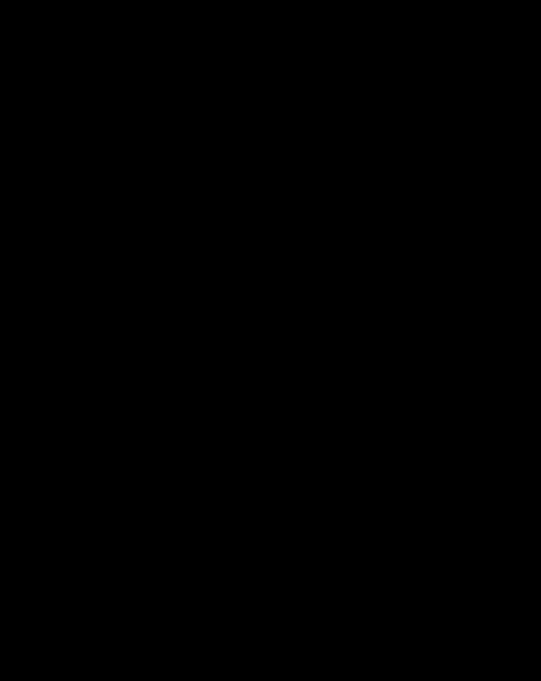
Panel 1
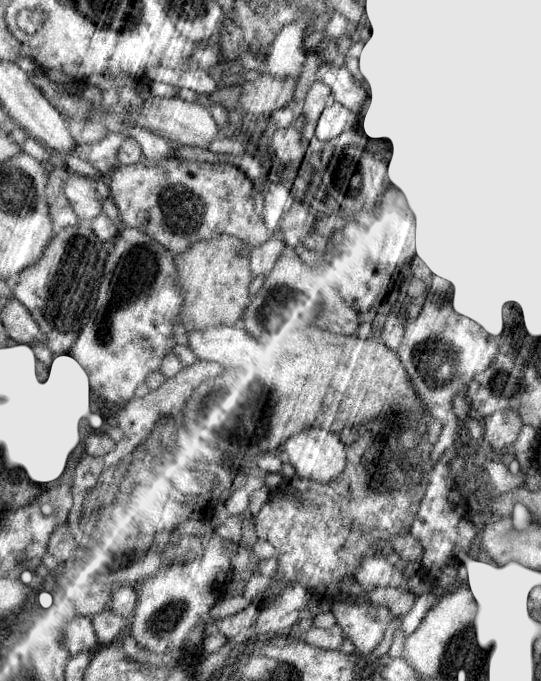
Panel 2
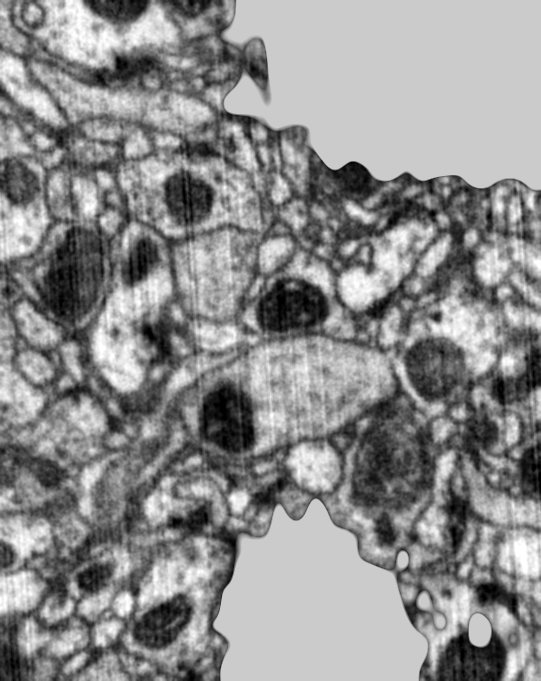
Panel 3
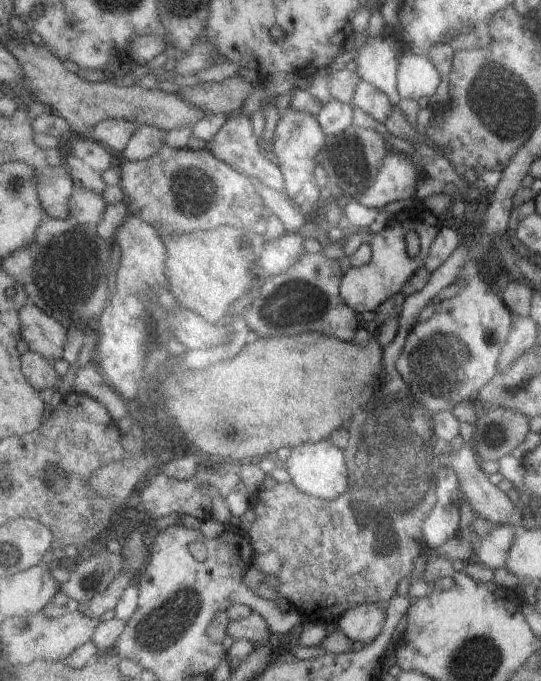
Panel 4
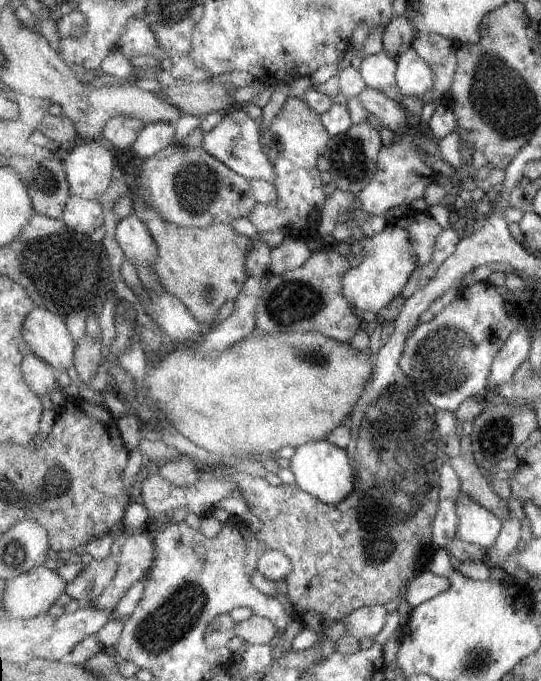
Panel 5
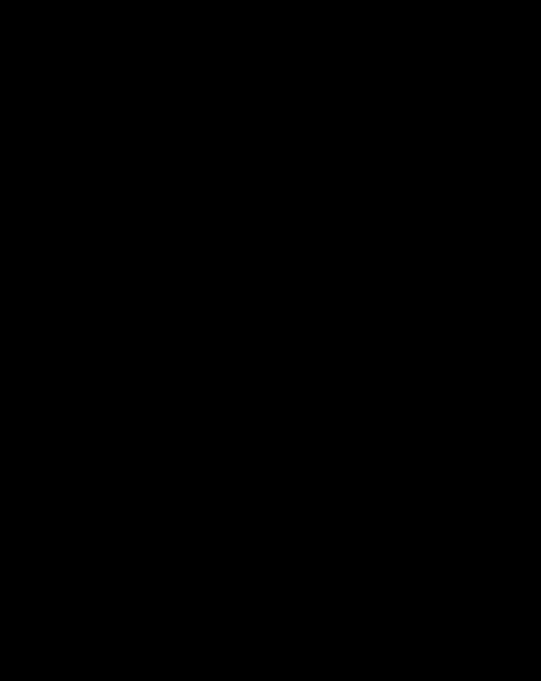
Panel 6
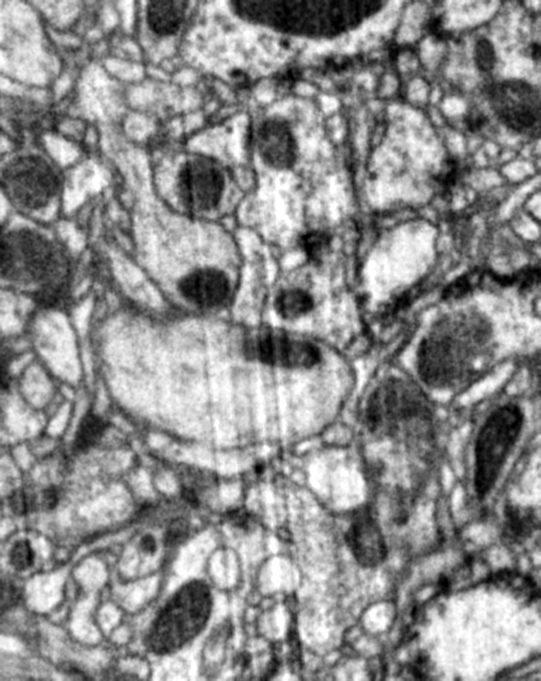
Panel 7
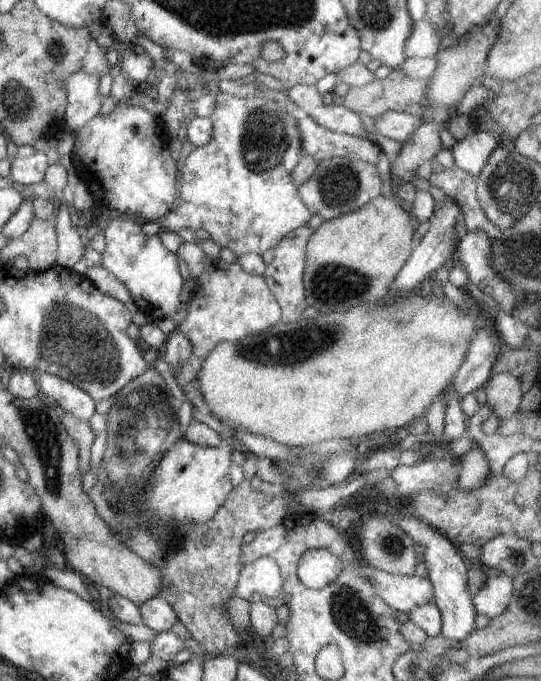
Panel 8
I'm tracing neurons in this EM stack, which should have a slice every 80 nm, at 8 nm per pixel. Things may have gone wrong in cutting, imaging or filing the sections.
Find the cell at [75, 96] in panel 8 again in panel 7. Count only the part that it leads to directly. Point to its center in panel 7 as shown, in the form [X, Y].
[453, 107]

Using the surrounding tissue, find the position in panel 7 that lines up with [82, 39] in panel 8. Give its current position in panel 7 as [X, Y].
[458, 39]

